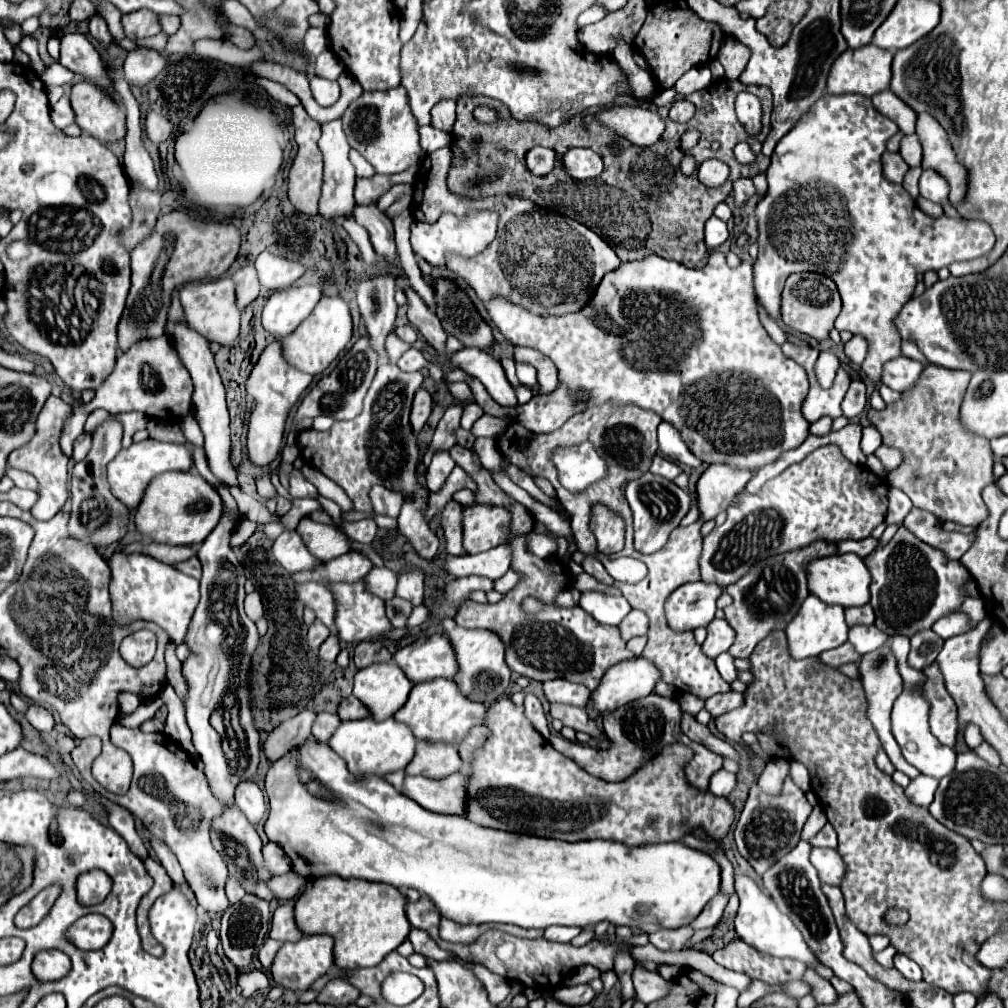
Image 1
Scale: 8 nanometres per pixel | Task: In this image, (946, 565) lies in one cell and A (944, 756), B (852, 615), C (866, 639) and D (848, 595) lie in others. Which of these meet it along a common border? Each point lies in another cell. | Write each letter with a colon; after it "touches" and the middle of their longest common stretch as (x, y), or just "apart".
A: touches (900, 634)
B: touches (873, 611)
C: touches (881, 629)
D: touches (870, 579)

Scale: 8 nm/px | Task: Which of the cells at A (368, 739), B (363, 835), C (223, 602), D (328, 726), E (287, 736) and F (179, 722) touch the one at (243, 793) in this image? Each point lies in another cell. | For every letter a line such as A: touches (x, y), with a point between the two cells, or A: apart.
A: apart
B: touches (266, 811)
C: touches (237, 786)
D: apart
E: apart
F: apart

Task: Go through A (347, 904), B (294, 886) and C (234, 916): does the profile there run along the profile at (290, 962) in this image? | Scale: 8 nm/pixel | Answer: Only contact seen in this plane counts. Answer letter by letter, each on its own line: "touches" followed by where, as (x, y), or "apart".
A: touches (332, 942)
B: apart
C: apart

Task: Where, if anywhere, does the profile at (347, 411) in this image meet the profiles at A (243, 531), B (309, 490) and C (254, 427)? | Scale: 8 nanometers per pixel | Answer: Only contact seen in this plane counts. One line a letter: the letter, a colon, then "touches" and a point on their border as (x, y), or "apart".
A: apart
B: apart
C: touches (302, 396)

